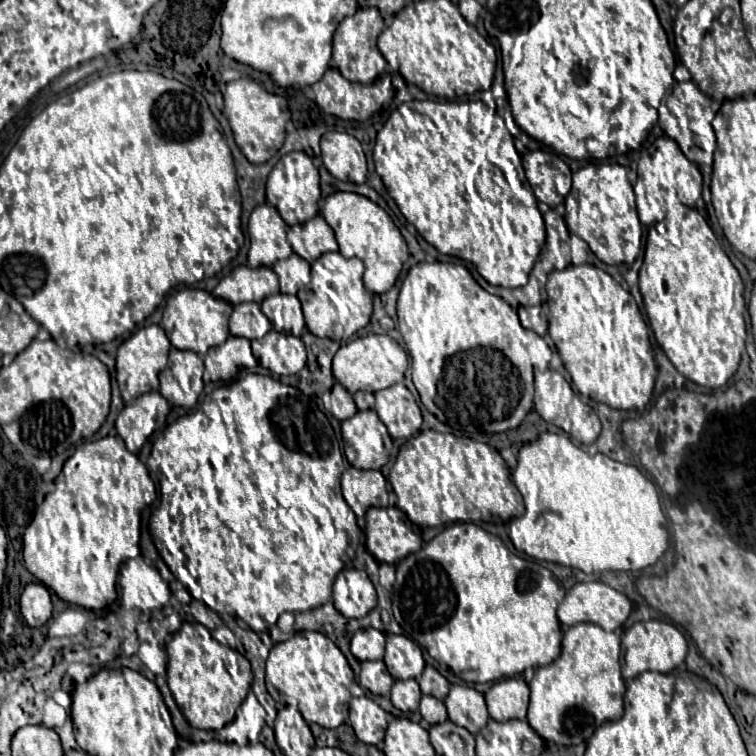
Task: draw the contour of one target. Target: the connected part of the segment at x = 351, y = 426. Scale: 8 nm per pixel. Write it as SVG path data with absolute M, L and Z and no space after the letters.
M365 410L365 412L357 412L353 418L347 418L341 424L341 432L343 437L344 456L347 456L349 464L353 468L361 468L361 470L369 470L375 468L379 470L381 466L385 466L389 460L389 452L384 442L393 442L392 440L383 440L387 434L386 426L380 421L379 416L375 414L375 410Z

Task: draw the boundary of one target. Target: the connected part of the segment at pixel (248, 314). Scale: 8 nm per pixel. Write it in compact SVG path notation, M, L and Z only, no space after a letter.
M245 302L237 304L233 308L233 314L229 318L229 332L233 336L243 336L243 338L263 338L271 330L271 322L267 316L263 316L259 304L255 302Z

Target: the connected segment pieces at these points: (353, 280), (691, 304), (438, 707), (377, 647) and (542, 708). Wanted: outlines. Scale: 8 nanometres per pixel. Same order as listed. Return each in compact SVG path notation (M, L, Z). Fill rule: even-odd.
M327 252L315 260L315 264L311 266L311 282L303 286L297 292L297 296L301 300L303 316L305 316L305 324L309 332L319 338L329 338L335 342L347 340L357 330L365 328L369 324L371 310L373 310L373 304L371 304L373 294L363 286L363 262L359 258L343 258L339 252Z
M675 204L667 210L661 224L649 226L645 258L639 270L639 290L657 344L685 378L693 380L699 386L719 388L737 372L741 354L746 350L747 328L744 314L747 305L743 297L744 283L739 278L737 268L721 250L708 221L695 208Z
M423 696L421 698L421 716L429 724L439 724L447 720L447 710L441 700L435 700L433 696Z
M365 628L353 634L351 652L357 660L381 660L385 654L385 634L375 628Z
M597 624L571 626L561 644L561 654L547 666L535 668L531 680L531 702L527 712L529 726L543 738L561 746L577 746L587 742L595 726L623 716L626 686L619 664L621 640L613 632L605 632Z

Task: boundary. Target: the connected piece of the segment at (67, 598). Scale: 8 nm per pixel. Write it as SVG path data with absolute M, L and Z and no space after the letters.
M107 436L97 442L79 444L55 480L55 490L37 506L33 520L25 528L23 558L27 570L37 578L37 582L51 588L63 602L93 612L103 610L117 600L117 576L121 564L127 558L137 558L141 554L141 512L157 499L156 486L149 478L147 466L125 448L119 436Z

